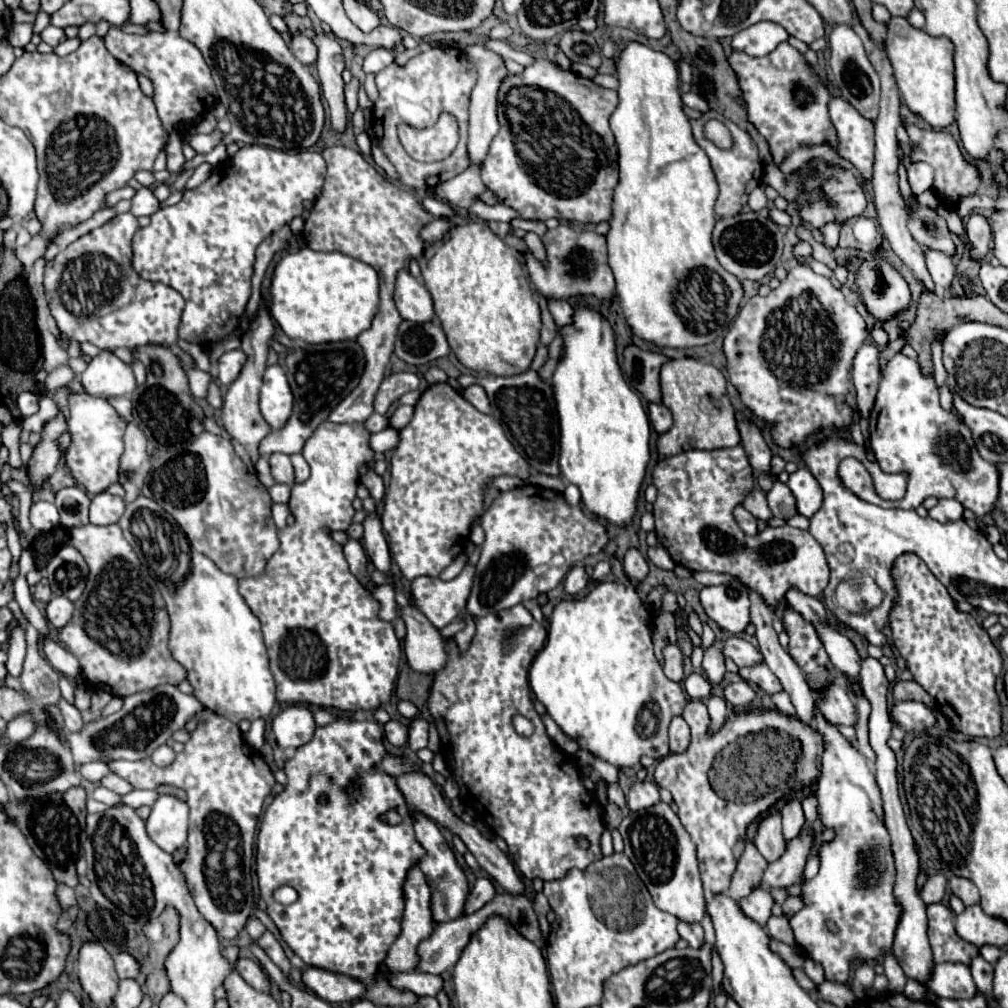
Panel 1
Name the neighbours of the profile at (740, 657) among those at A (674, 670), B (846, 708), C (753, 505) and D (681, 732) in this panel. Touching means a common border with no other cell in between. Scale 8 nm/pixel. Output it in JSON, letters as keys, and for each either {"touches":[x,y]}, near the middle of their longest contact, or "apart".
{"A":"apart","B":"apart","C":"apart","D":"apart"}

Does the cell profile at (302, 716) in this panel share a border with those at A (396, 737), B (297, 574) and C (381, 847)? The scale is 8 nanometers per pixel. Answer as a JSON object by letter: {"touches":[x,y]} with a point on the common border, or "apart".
{"A":"apart","B":{"touches":[300,703]},"C":{"touches":[307,741]}}

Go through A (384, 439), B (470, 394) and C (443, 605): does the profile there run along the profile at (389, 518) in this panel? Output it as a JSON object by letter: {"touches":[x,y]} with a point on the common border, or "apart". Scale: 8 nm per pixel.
{"A":{"touches":[397,441]},"B":{"touches":[473,405]},"C":{"touches":[424,575]}}

